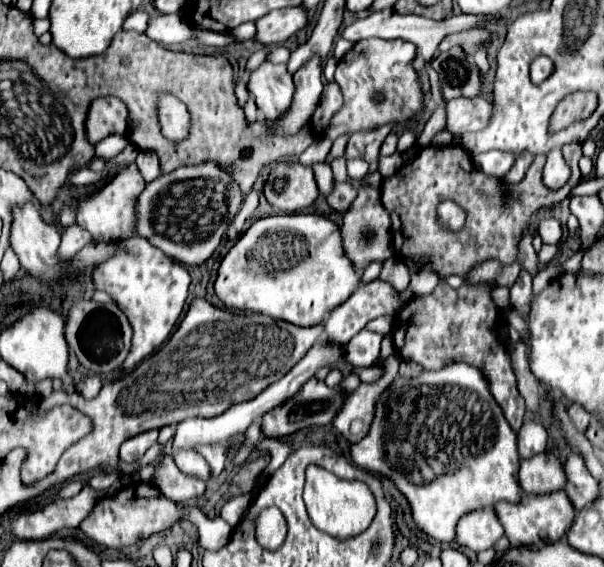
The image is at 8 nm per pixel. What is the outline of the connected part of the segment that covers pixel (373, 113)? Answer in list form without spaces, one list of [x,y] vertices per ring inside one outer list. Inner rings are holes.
[[[367,38],[353,44],[353,48],[339,60],[335,80],[341,86],[345,108],[333,116],[325,138],[339,138],[343,134],[375,130],[383,124],[401,124],[413,118],[423,108],[423,90],[419,82],[419,74],[413,66],[417,46],[403,38],[383,40],[383,38]],[[375,92],[383,92],[385,100],[381,104],[373,102]]]

